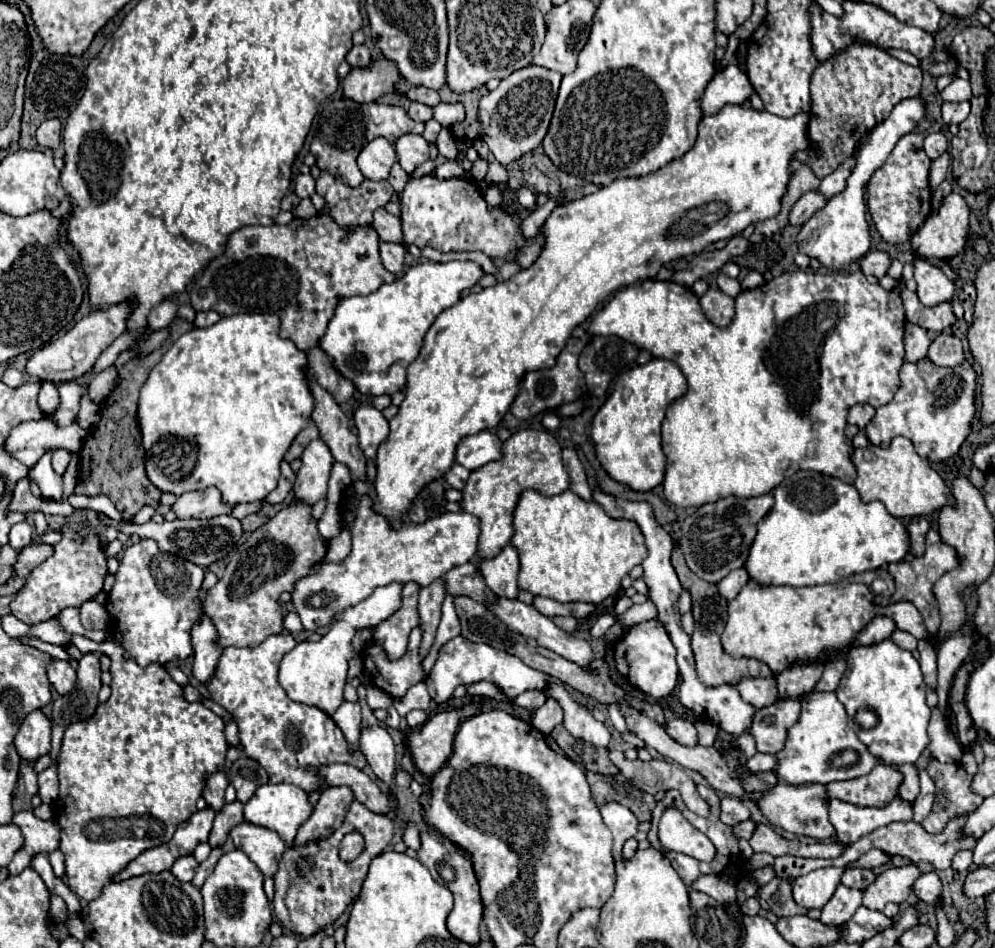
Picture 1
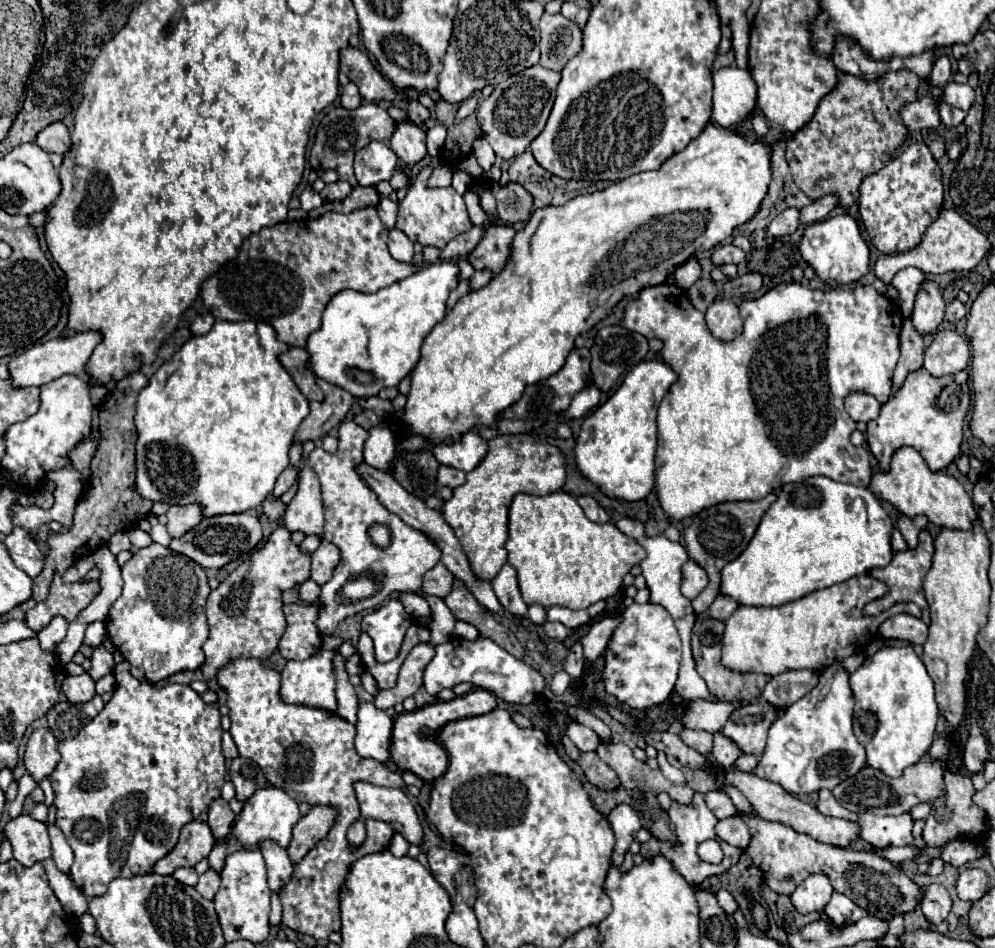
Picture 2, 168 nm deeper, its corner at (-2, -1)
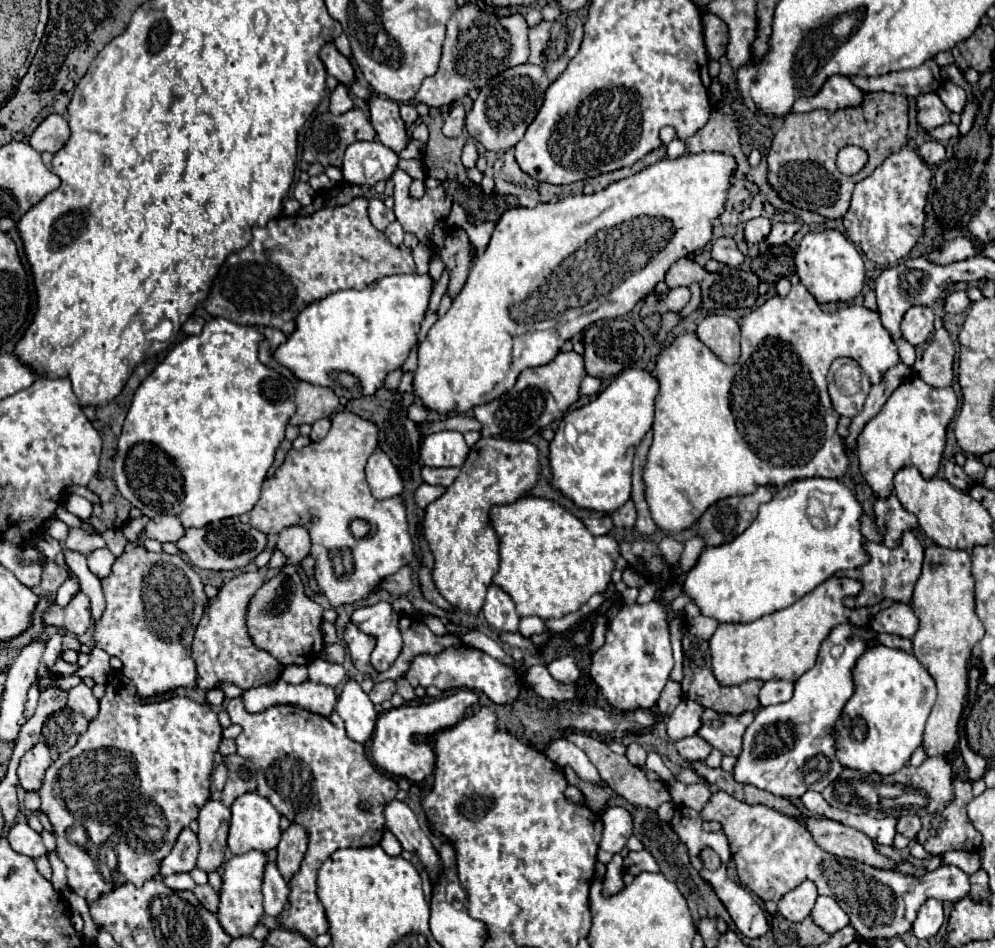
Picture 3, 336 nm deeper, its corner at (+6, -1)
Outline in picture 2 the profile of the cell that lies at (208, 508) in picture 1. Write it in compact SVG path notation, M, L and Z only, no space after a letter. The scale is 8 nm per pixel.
M173 504L167 510L167 532L173 538L181 538L191 528L195 528L201 520L203 520L203 514L199 512L199 504L189 504L189 506Z

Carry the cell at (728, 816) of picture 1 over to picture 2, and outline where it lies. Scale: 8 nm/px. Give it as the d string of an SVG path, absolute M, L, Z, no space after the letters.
M721 790L705 792L705 794L703 794L703 798L705 798L705 802L707 802L709 810L711 810L719 820L723 820L723 818L729 818L729 816L735 816L735 814L737 814L737 808L733 806L731 798L729 798L725 792L721 792Z

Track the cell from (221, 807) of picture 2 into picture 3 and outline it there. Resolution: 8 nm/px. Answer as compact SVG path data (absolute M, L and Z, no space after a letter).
M209 800L199 812L199 860L197 868L209 872L217 870L225 858L227 850L227 830L229 830L231 812L217 800Z

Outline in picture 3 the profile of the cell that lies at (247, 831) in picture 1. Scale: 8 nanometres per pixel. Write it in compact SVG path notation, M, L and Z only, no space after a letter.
M267 862L263 878L263 908L269 916L279 916L289 896L287 882L283 880L275 862Z

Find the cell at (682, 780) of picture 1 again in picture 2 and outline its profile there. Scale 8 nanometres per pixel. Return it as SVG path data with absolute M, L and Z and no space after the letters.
M601 742L595 752L605 764L609 764L617 772L621 784L629 790L651 792L655 796L659 792L667 792L671 796L671 800L681 802L681 804L689 804L691 798L693 798L693 790L689 786L671 784L661 774L661 770L651 770L645 762L637 760L631 754L631 748L625 746L625 744Z

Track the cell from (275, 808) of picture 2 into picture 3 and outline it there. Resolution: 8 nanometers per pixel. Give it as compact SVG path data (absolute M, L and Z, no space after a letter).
M247 792L239 796L231 806L231 814L233 818L229 828L229 850L233 854L245 854L249 850L259 850L267 854L269 850L277 848L281 838L281 828L279 828L281 814L265 796L259 796L257 792Z

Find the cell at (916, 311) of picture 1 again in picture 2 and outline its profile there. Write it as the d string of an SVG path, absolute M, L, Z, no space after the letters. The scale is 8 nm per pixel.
M955 298L955 300L953 300L949 306L947 306L947 312L945 312L945 320L955 324L955 322L957 322L957 320L961 320L965 314L967 314L967 310L965 310L965 304L963 304L961 300L957 300L957 298Z

